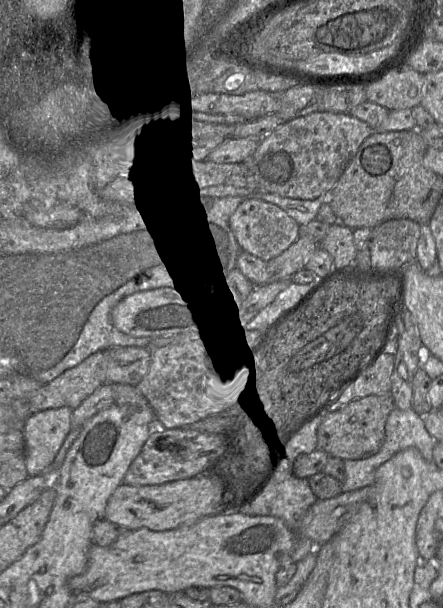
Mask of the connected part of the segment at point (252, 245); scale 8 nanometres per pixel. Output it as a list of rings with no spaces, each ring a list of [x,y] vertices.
[[[260,199],[242,202],[229,221],[232,232],[243,250],[265,262],[282,254],[300,236],[300,225],[294,219],[280,207]]]

